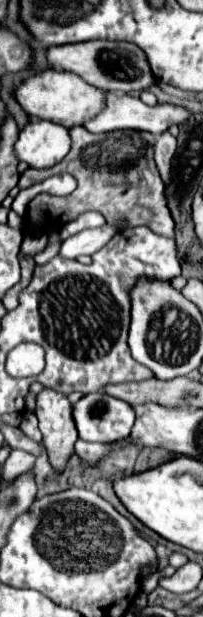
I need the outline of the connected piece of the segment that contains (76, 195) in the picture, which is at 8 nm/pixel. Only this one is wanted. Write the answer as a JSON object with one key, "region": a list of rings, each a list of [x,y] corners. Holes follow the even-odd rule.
{"region":[[[74,126],[70,128],[70,136],[72,136],[72,150],[66,154],[62,162],[58,162],[48,170],[28,168],[20,176],[18,186],[28,188],[36,182],[42,182],[54,174],[64,174],[64,172],[72,174],[78,186],[70,196],[64,198],[50,198],[48,194],[36,196],[28,204],[28,212],[24,216],[24,224],[22,224],[24,234],[58,232],[64,224],[76,220],[76,216],[88,210],[96,210],[106,218],[106,222],[124,222],[124,228],[146,226],[154,234],[174,238],[174,220],[166,206],[164,182],[160,180],[158,168],[154,164],[154,142],[156,142],[154,134],[136,132],[136,130],[90,134],[84,126]],[[78,162],[82,164],[82,168],[78,168]]]}

